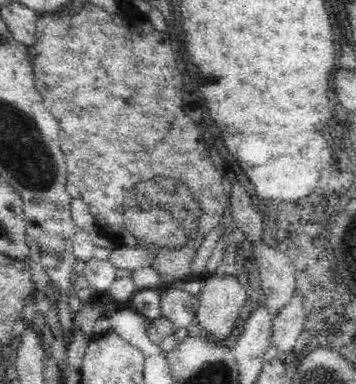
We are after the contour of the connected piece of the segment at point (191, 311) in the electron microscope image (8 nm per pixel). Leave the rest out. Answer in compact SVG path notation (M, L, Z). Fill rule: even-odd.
M164 287L163 290L160 299L162 315L174 325L174 328L187 328L196 323L199 296L170 287Z

